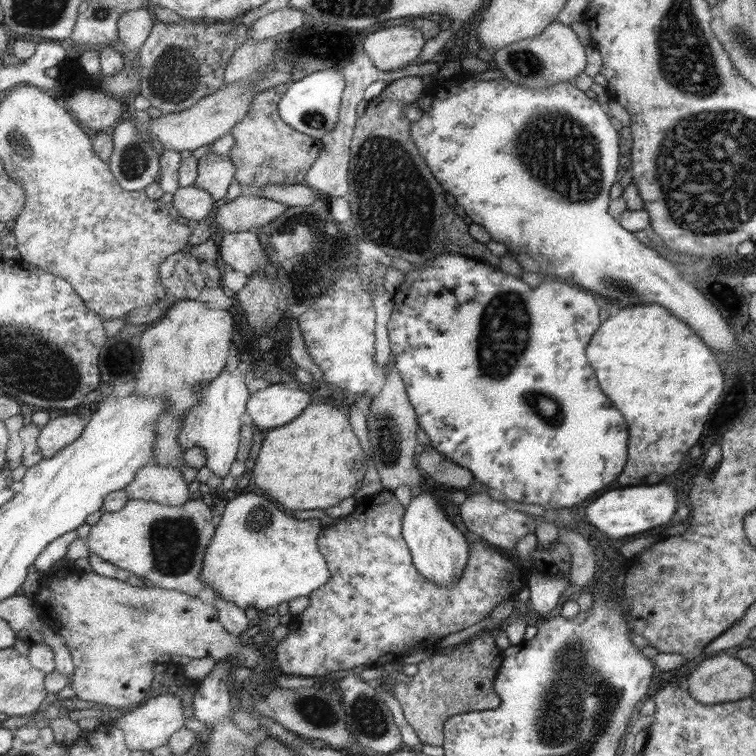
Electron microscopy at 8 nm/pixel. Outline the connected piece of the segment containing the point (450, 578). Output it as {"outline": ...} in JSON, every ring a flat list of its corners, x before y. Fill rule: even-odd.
{"outline":[[422,493,411,500,404,517,403,535,412,551,413,566,428,582,434,582,438,586,456,586,469,562,468,542,456,530,456,526,448,522,438,500,432,496,433,493]]}

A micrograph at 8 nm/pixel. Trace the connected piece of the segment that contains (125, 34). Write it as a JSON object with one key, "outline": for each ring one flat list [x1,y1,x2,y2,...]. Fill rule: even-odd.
{"outline":[[147,5,142,9,126,13,119,19,119,40,126,51,132,51,134,54,140,52,141,47,149,38,154,29,155,22,152,12]]}

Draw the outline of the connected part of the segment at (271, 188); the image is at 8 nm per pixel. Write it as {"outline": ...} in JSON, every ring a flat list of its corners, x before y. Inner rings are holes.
{"outline":[[272,183,260,187,259,190,262,192,262,198,282,202,291,208,308,206,318,199,318,194,306,184,279,185]]}

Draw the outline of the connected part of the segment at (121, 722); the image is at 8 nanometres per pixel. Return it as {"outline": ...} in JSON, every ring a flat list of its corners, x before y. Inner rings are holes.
{"outline":[[166,693,149,699,134,711,112,719,112,723,116,725,116,728,124,731,125,742,130,749,152,751,158,746,168,744,170,737,184,728,186,718,180,698,172,693]]}

